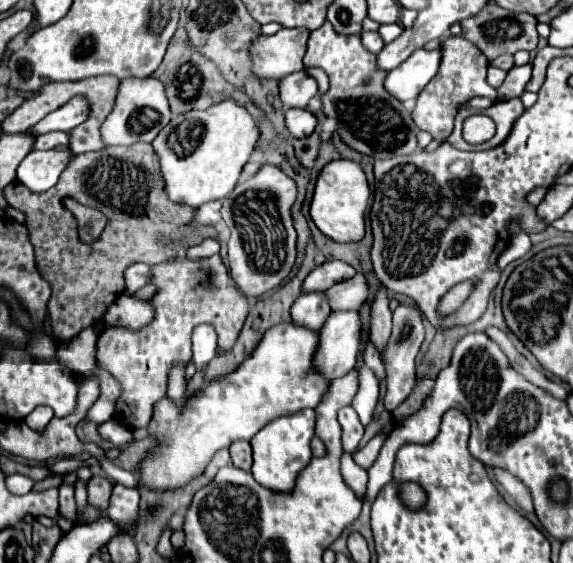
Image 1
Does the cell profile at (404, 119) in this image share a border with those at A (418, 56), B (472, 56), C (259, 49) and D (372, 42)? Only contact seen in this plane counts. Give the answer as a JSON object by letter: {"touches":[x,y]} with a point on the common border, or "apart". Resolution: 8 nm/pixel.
{"A":{"touches":[389,91]},"B":{"touches":[414,120]},"C":{"touches":[305,48]},"D":{"touches":[364,46]}}

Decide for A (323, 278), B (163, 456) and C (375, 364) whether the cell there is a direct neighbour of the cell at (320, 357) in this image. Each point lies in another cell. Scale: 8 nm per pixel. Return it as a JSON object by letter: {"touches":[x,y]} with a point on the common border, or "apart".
{"A":"apart","B":{"touches":[311,360]},"C":{"touches":[360,351]}}

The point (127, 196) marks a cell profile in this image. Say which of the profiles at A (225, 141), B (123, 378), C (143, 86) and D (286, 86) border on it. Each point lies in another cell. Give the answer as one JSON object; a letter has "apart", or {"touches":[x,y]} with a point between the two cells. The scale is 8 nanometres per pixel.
{"A":{"touches":[163,181]},"B":{"touches":[162,261]},"C":{"touches":[127,145]},"D":"apart"}

